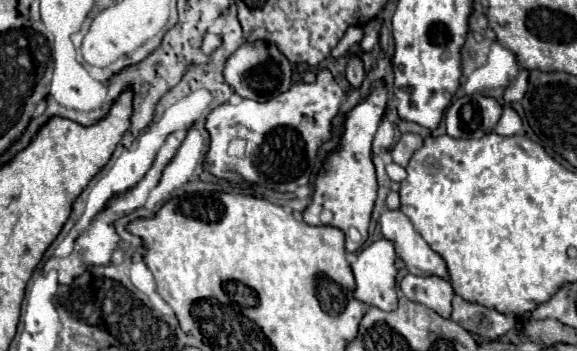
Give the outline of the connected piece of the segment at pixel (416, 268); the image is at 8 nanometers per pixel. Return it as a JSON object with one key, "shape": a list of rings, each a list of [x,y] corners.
{"shape":[[[386,210],[380,216],[380,228],[384,238],[396,244],[396,254],[406,262],[410,274],[440,276],[450,280],[444,260],[424,242],[424,238],[414,230],[412,222],[400,210]]]}

